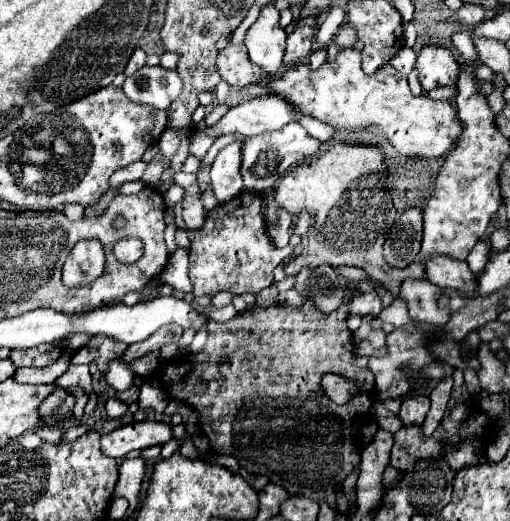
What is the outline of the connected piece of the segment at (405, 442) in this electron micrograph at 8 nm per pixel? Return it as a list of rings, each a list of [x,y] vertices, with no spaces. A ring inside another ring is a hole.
[[[403,427],[399,433],[395,433],[395,445],[391,453],[391,467],[409,473],[415,465],[415,461],[425,457],[439,457],[443,451],[439,447],[439,441],[443,439],[443,429],[439,427],[433,437],[423,439],[421,427]]]

